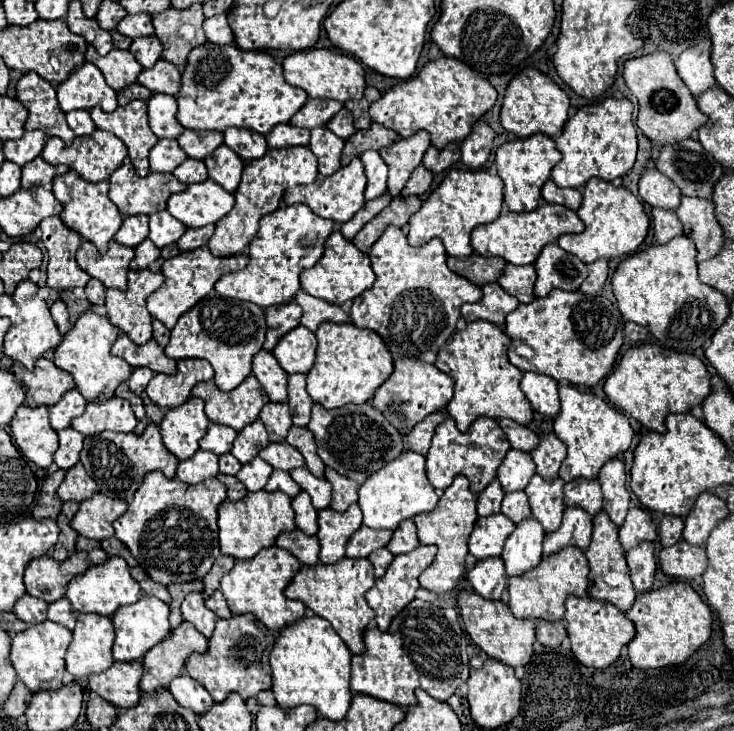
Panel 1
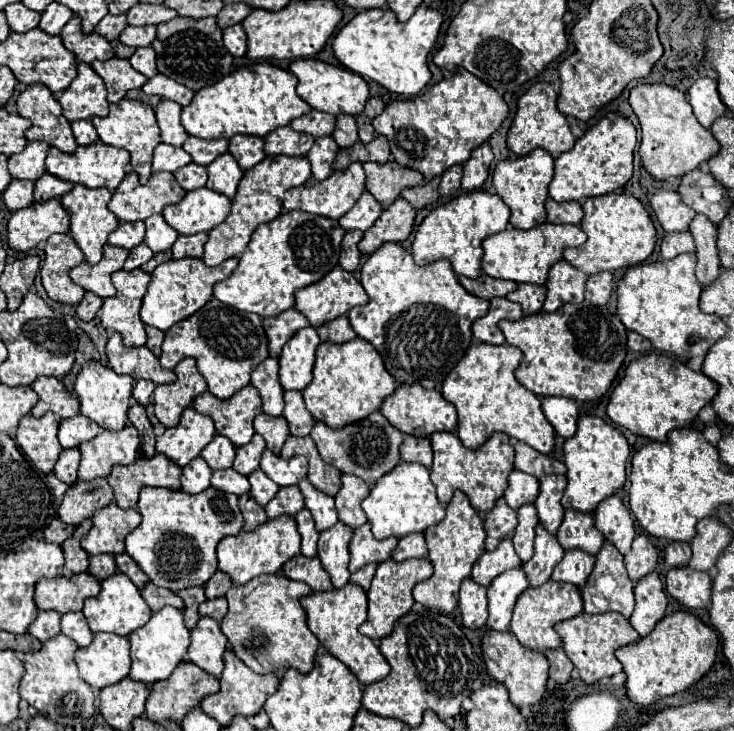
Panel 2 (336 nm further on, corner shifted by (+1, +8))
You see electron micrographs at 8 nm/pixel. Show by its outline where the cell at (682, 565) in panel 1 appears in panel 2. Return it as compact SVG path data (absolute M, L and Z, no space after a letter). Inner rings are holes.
M690 567L668 569L666 589L680 605L688 609L708 609L712 579L708 573L694 571Z

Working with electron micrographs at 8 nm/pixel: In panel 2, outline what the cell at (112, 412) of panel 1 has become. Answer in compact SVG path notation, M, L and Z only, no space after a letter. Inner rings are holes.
M126 425L122 431L100 431L100 435L80 445L82 463L78 471L80 481L104 477L114 465L130 465L138 459L140 437L134 425Z

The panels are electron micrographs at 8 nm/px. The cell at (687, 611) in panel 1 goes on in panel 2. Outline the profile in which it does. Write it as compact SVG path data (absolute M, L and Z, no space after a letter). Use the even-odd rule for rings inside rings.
M676 611L666 615L648 637L642 637L636 645L622 647L616 651L618 661L628 675L626 689L630 701L638 705L656 703L662 697L670 697L688 691L696 681L700 681L716 661L718 635L714 629L706 627L688 611Z

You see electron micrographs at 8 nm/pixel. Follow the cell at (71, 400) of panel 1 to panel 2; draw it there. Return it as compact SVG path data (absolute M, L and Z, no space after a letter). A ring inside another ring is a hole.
M76 415L76 417L60 421L58 439L64 449L76 449L82 443L94 439L98 433L100 433L100 427L96 423L92 423L90 419L82 415Z

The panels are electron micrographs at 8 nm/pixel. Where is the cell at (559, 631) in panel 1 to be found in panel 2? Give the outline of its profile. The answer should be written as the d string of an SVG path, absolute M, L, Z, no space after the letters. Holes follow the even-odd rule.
M556 649L556 651L546 653L546 659L548 659L548 663L550 663L550 679L552 679L556 685L568 683L574 665L572 665L572 661L566 657L566 653L564 653L562 649Z

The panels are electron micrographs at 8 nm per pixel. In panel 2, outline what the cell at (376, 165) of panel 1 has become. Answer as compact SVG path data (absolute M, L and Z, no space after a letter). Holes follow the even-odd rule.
M368 191L356 201L356 205L342 217L338 219L340 227L344 231L354 231L354 229L360 229L360 231L366 231L374 225L374 221L380 217L382 213L382 207L378 201L374 201L374 197L368 195Z

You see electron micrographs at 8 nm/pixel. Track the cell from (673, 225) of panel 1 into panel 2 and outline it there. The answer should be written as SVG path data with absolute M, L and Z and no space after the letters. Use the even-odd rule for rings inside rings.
M686 231L686 233L668 233L662 241L662 259L674 259L676 255L682 255L682 253L694 253L696 247L694 247L694 239L692 235Z

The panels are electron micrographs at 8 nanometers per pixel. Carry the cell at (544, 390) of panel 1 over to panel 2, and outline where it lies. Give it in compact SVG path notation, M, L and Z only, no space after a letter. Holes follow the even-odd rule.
M544 397L542 411L560 437L568 439L576 433L576 421L580 415L576 401L566 397Z

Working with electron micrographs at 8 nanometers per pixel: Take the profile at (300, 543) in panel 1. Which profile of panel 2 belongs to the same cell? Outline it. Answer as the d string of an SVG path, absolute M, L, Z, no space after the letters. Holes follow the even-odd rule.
M298 555L296 559L290 559L282 573L288 577L288 579L296 579L296 581L302 581L302 583L308 583L312 591L330 591L332 589L332 583L330 583L330 577L326 575L322 563L318 557L310 559L310 557L304 557L304 555Z

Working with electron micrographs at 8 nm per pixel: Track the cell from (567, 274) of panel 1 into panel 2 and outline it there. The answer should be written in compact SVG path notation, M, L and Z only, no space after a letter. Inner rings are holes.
M560 261L550 269L550 277L546 283L546 301L544 311L552 313L560 309L564 303L582 303L586 291L588 275L578 271L566 261Z

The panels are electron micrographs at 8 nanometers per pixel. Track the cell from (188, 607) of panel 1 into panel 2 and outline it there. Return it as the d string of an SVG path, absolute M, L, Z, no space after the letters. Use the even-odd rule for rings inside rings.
M202 617L198 621L198 627L192 629L190 633L190 649L188 649L188 659L196 663L202 671L220 677L222 673L222 655L226 651L226 637L220 631L220 623Z

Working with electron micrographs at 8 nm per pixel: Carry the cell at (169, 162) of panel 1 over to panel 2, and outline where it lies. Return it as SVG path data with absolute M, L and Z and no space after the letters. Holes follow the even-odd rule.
M160 143L154 149L154 159L152 159L152 169L154 171L176 171L184 165L188 165L192 161L192 157L182 149L182 147L174 147L174 145L164 145Z

